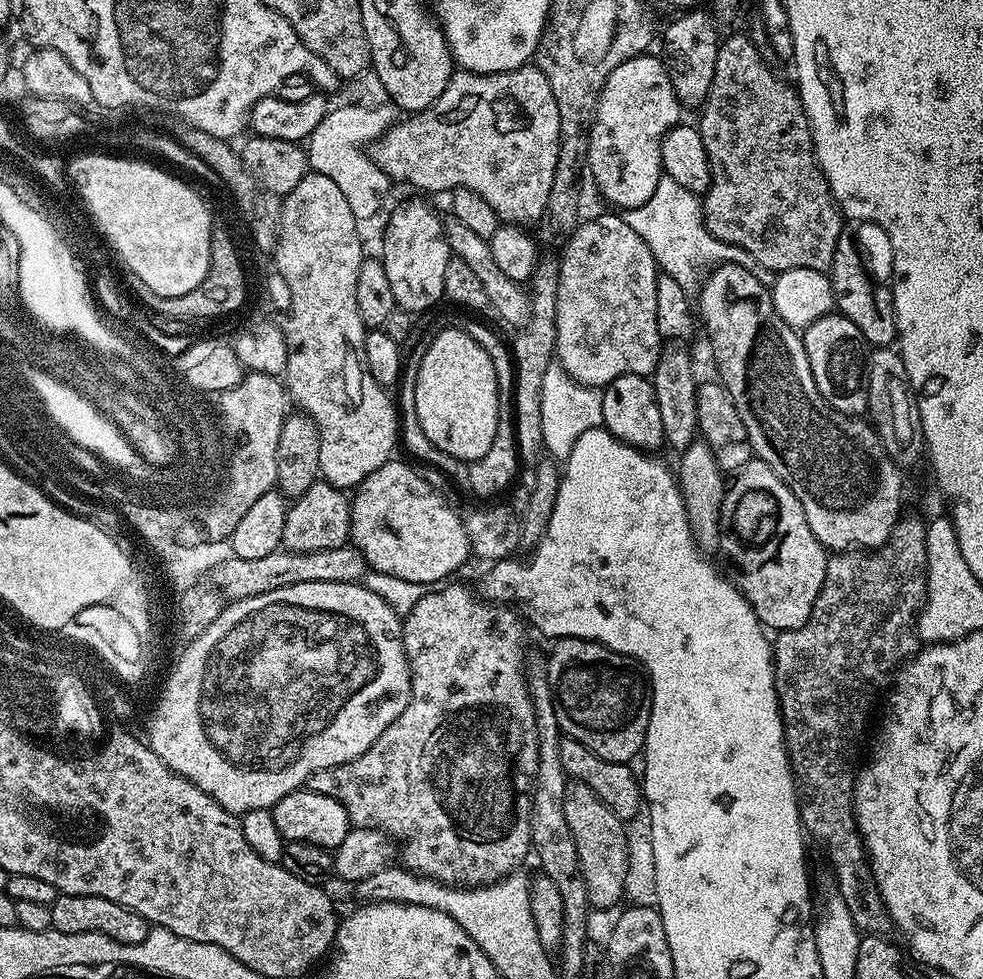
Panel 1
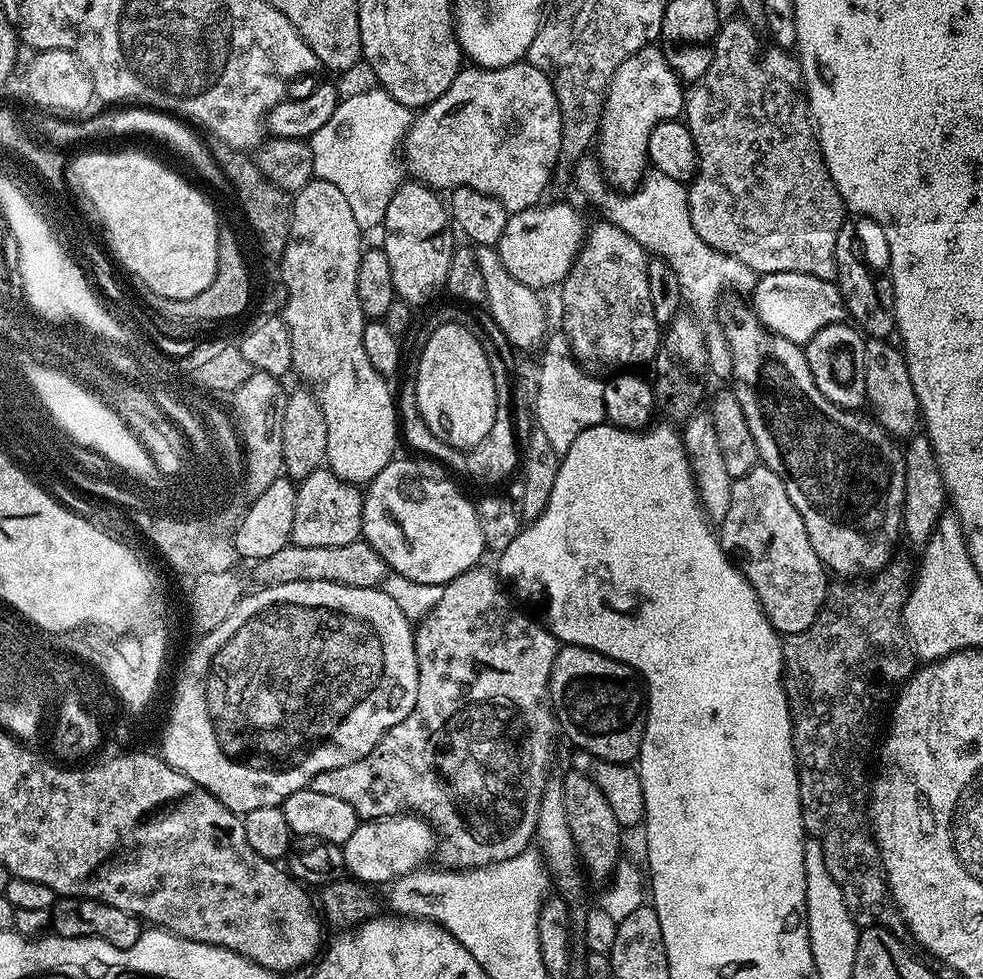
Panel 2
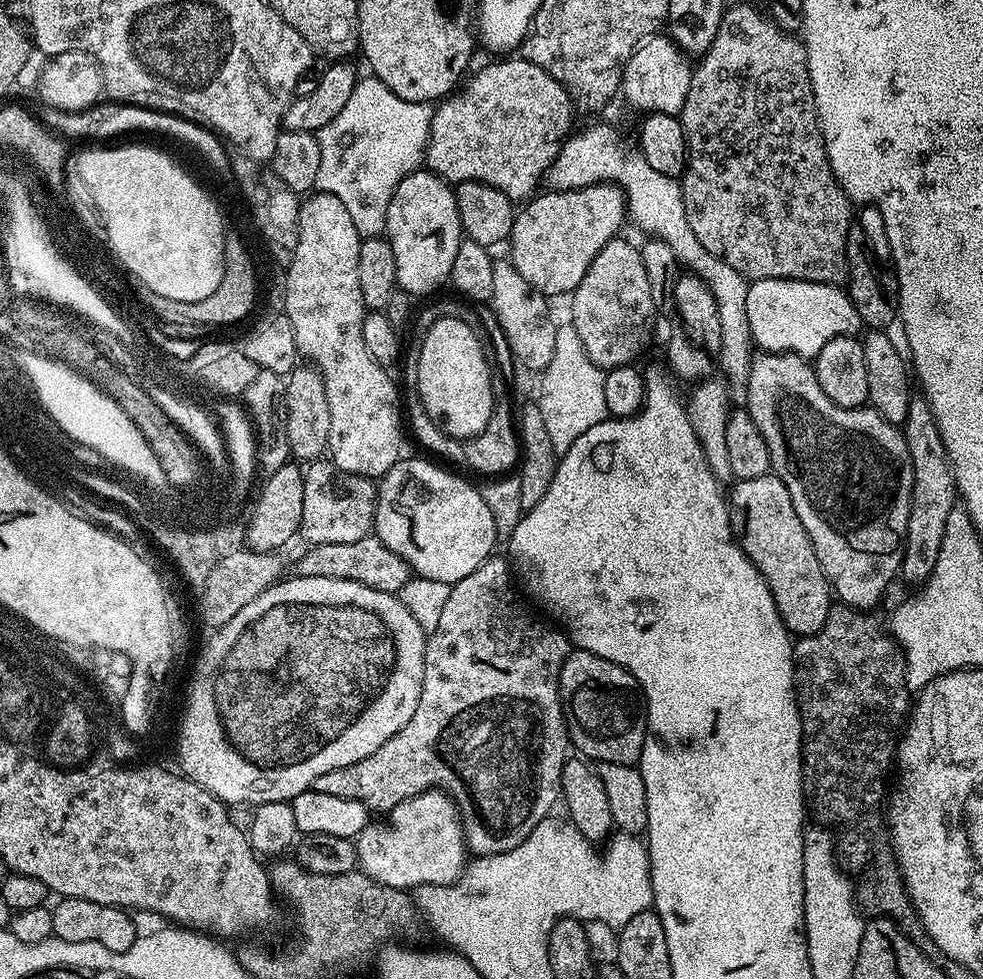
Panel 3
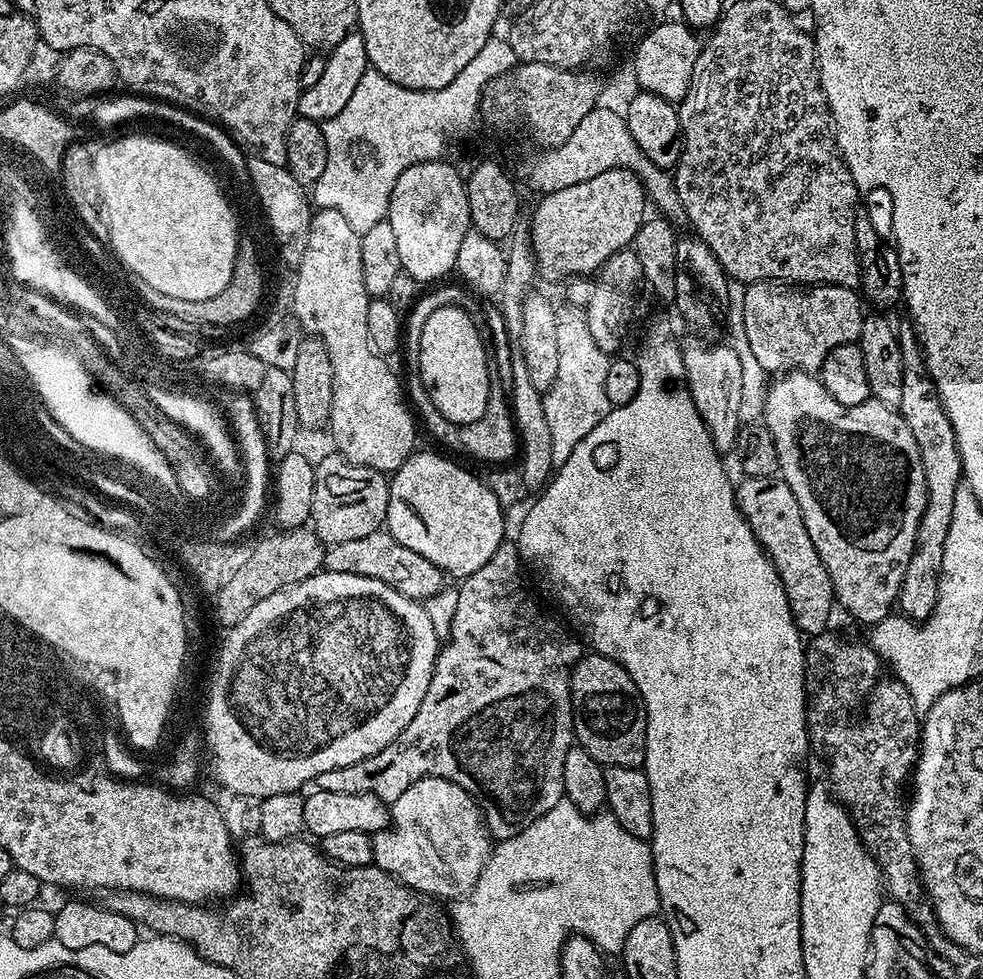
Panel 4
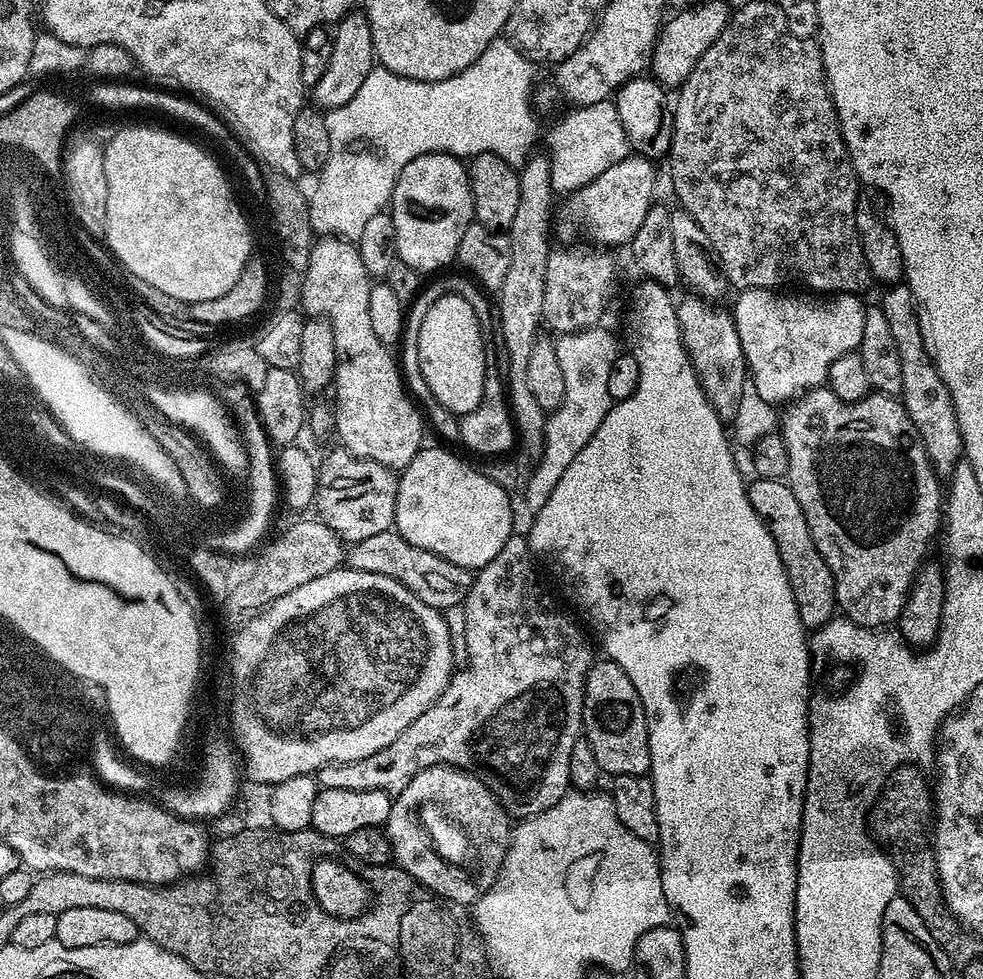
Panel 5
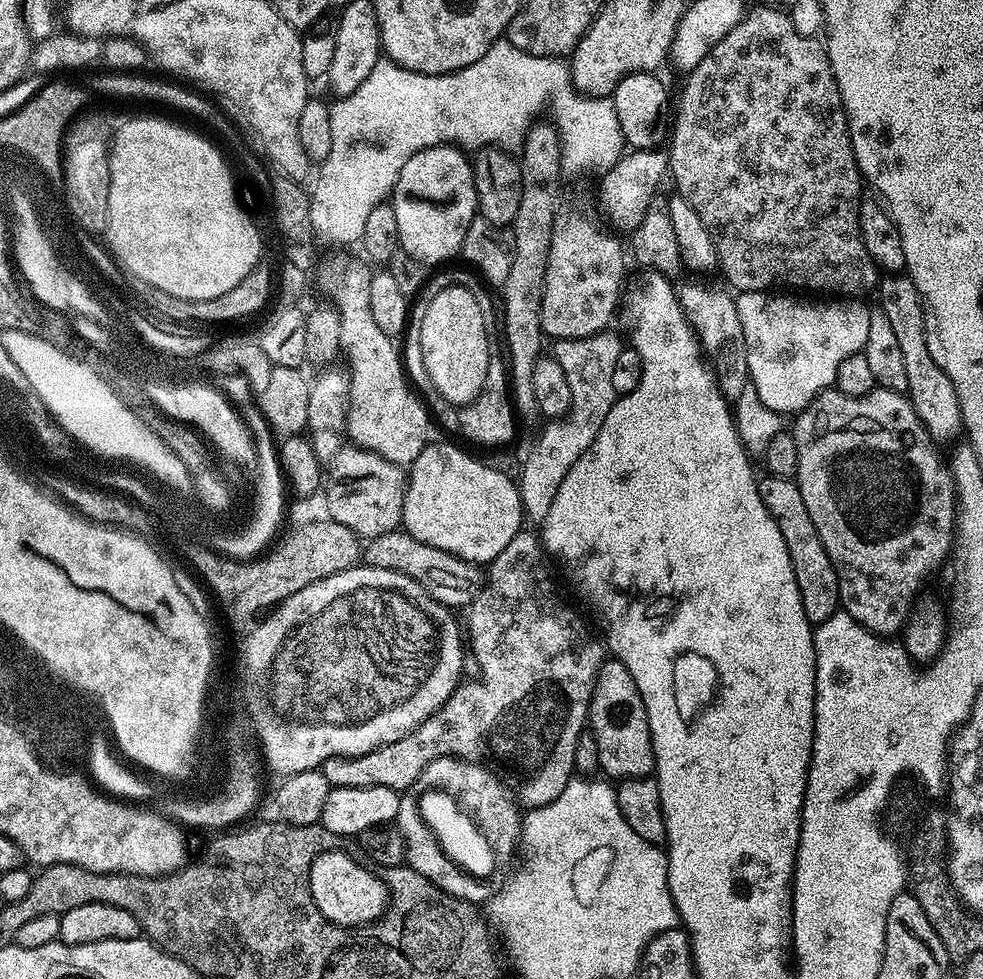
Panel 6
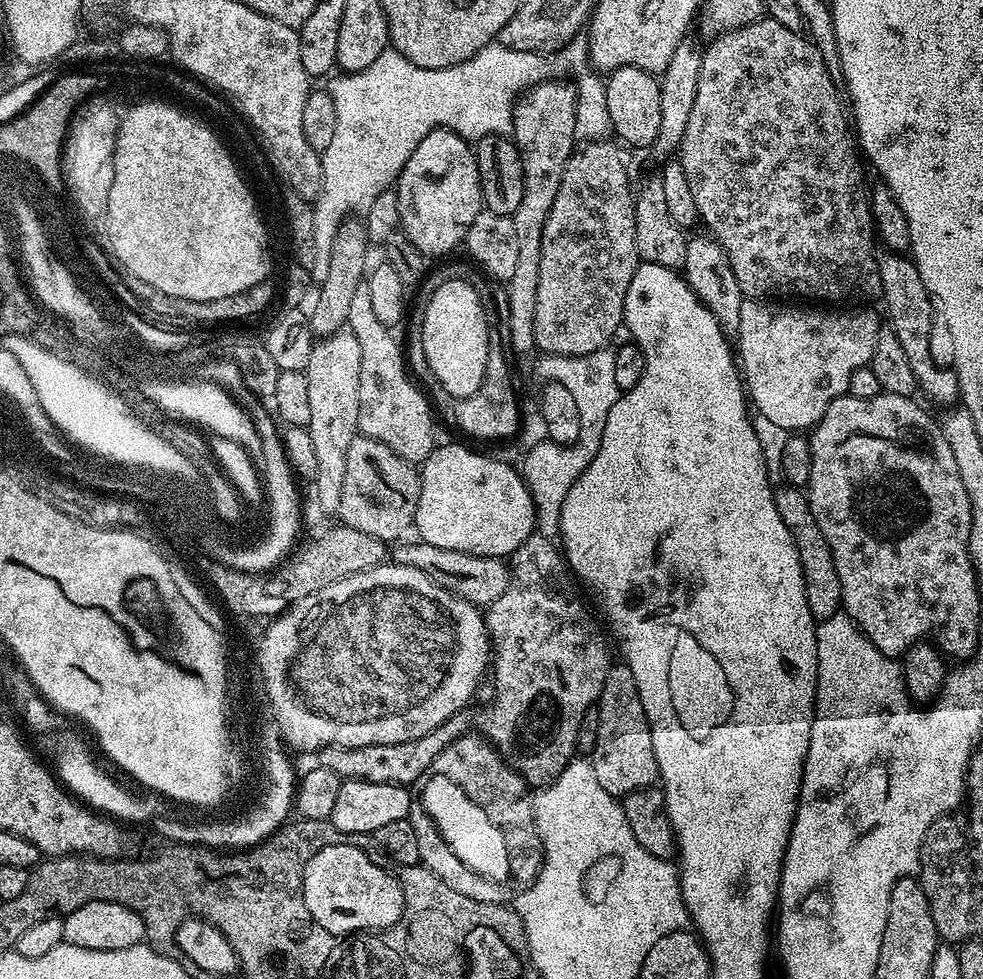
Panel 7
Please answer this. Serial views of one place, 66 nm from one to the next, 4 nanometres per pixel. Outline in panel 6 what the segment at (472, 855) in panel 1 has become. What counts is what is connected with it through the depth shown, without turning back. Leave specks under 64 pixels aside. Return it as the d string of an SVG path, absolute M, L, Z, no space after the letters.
M528 531L514 534L502 554L487 565L484 589L466 609L470 652L476 655L484 684L461 683L456 693L433 716L406 734L406 738L398 738L398 742L390 742L361 756L326 758L322 771L333 788L386 786L403 794L419 781L422 770L430 766L430 762L443 756L458 756L473 762L487 761L507 781L525 809L546 806L566 790L576 772L574 746L578 746L578 734L585 731L588 723L588 707L600 667L606 659L606 648L597 633L588 632L583 618L560 597L552 577L553 565L541 537Z

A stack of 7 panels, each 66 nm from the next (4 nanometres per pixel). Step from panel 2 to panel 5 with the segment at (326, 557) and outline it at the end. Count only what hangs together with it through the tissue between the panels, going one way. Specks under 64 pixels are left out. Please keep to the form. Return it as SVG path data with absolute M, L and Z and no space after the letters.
M389 530L382 534L373 534L371 538L355 541L346 552L347 567L366 574L382 574L386 578L394 578L402 582L426 606L431 608L455 608L463 605L474 576L467 568L454 566L454 562L446 562L438 554L430 554L430 550L422 550L418 546L410 546L400 533Z

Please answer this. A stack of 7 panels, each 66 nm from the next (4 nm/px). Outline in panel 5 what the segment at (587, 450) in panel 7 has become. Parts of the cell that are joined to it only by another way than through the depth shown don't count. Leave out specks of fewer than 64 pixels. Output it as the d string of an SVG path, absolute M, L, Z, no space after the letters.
M604 326L563 333L555 345L558 363L562 366L562 379L566 381L566 392L564 401L544 421L544 453L535 461L536 469L529 476L527 473L522 488L524 504L532 514L546 506L550 494L554 494L554 486L558 486L562 474L566 474L566 466L570 466L578 450L582 450L582 446L594 438L594 430L602 426L602 418L606 418L614 403L610 398L609 375L618 349L615 338Z

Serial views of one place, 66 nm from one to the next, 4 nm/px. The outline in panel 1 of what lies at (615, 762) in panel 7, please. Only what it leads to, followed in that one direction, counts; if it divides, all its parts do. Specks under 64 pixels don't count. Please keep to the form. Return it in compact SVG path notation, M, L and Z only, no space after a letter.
M561 636L555 641L556 644L552 648L552 653L546 656L548 665L548 685L552 687L552 701L554 702L554 710L556 717L560 723L560 731L565 737L582 742L582 746L586 746L594 754L598 754L598 758L602 758L606 762L618 762L619 764L628 764L632 759L639 757L644 750L644 739L646 738L646 730L650 722L650 714L652 713L652 698L650 695L650 681L641 665L633 660L630 656L623 656L614 650L610 650L606 646L602 646L597 640L583 640L582 638L574 638L573 636Z

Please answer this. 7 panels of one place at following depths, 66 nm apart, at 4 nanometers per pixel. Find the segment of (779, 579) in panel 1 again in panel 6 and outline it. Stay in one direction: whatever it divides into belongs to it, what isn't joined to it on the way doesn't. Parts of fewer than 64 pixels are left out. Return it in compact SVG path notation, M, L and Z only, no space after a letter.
M771 474L765 477L765 480L763 477L759 481L762 502L766 502L766 510L770 510L774 522L778 522L778 530L782 530L782 538L786 538L786 550L790 550L790 562L794 562L794 574L802 594L806 618L813 626L826 622L826 618L833 616L840 608L840 591L834 566L822 546L822 538L818 538L818 530L814 530L814 522L810 522L810 513L806 511L806 502L802 502L796 481Z

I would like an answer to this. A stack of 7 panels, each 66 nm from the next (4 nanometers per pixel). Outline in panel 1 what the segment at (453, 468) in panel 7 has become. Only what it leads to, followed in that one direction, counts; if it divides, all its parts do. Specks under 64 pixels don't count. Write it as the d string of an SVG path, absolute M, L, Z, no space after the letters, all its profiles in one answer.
M399 458L386 461L382 467L374 470L374 474L367 476L355 489L351 502L350 540L366 558L368 567L373 572L394 574L394 578L406 578L406 582L436 586L447 581L449 579L447 576L451 572L458 571L467 560L470 560L468 531L464 529L461 513L459 511L456 513L410 465L403 464Z

